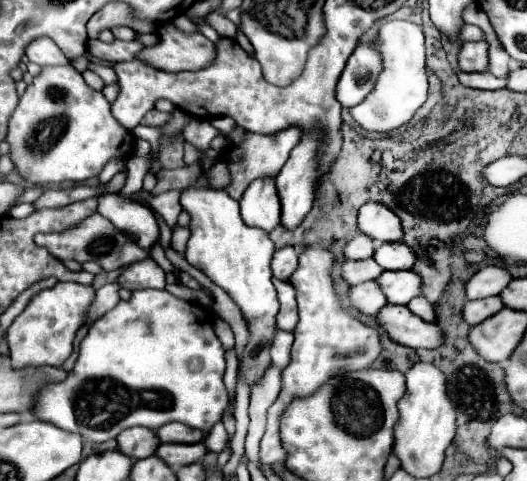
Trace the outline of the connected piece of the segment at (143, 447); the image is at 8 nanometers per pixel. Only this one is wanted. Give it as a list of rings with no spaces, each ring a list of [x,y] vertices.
[[[129,428],[117,438],[117,442],[119,450],[135,460],[153,456],[155,448],[161,444],[161,440],[149,428]]]

